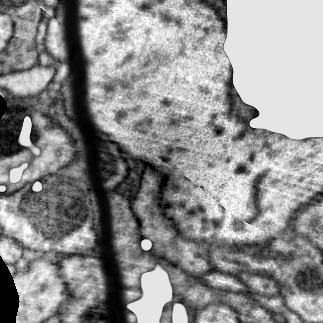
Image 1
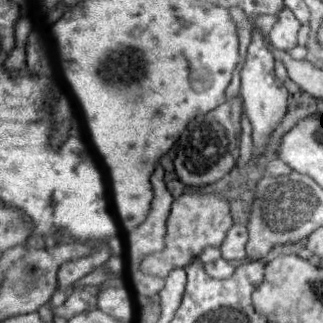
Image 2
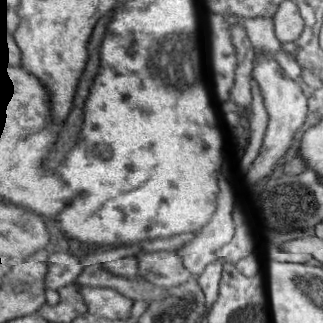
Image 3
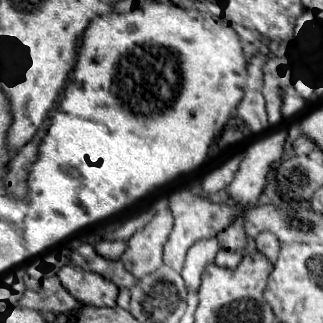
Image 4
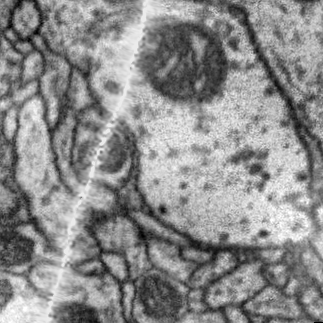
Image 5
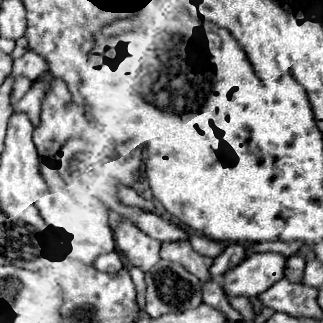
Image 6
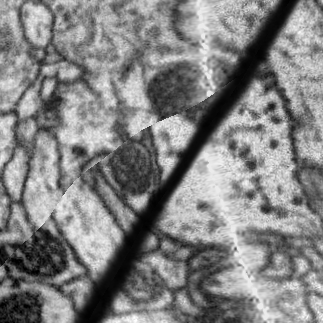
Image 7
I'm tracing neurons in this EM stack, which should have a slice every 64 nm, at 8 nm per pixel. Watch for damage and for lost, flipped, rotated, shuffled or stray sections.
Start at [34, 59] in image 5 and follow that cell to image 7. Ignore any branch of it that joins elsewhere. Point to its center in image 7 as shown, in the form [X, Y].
[64, 70]

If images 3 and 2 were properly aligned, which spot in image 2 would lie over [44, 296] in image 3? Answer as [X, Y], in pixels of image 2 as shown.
[50, 295]

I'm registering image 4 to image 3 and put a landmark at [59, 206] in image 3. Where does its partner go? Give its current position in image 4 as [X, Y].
[35, 221]

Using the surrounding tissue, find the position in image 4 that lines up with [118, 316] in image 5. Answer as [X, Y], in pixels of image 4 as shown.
[201, 317]

